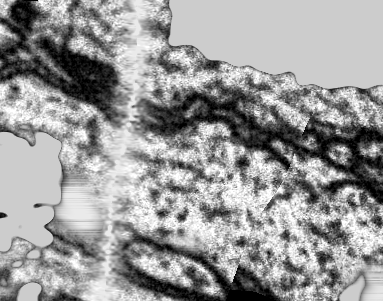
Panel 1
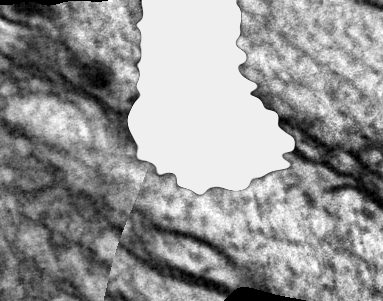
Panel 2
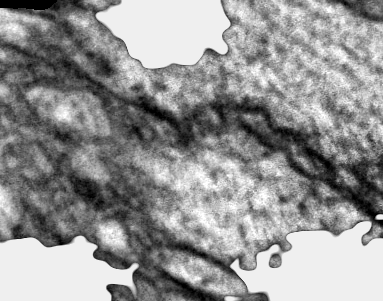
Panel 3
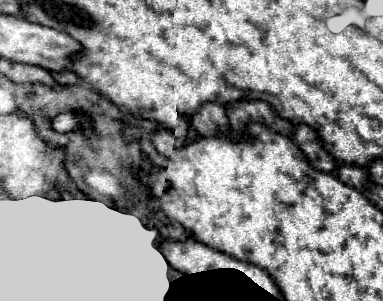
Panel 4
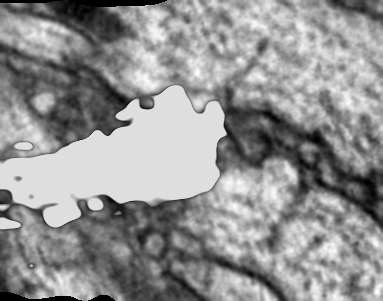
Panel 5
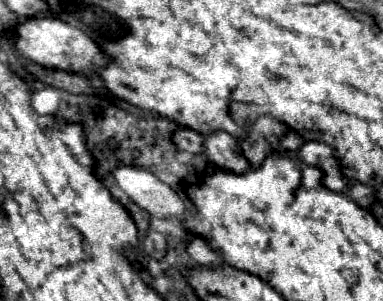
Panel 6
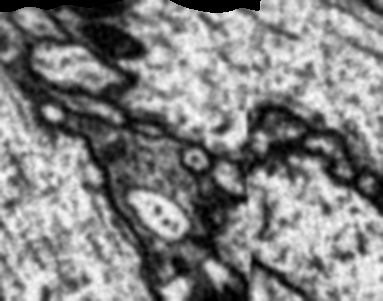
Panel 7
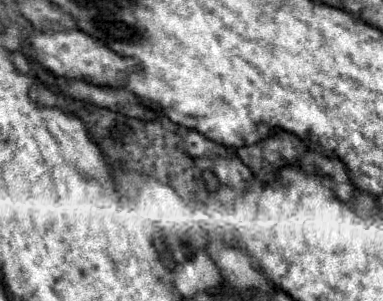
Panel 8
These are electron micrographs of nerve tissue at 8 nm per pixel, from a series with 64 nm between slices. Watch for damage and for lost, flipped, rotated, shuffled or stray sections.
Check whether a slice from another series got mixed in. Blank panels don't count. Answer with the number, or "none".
none

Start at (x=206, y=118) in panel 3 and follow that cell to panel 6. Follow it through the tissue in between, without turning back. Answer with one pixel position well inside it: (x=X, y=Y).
(x=223, y=151)

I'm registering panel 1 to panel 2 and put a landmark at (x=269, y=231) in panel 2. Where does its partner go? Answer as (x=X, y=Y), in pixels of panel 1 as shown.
(x=269, y=226)

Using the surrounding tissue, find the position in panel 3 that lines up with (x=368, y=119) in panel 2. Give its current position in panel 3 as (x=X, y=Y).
(x=364, y=131)

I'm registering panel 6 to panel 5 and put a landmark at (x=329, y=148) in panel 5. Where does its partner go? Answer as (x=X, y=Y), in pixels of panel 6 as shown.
(x=329, y=148)

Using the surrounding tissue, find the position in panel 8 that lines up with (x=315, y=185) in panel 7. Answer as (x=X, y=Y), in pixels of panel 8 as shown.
(x=308, y=202)

